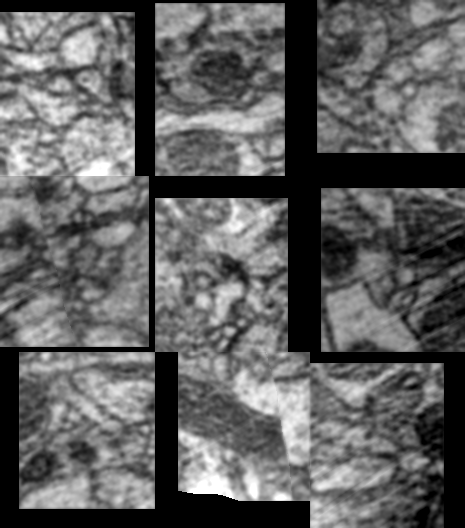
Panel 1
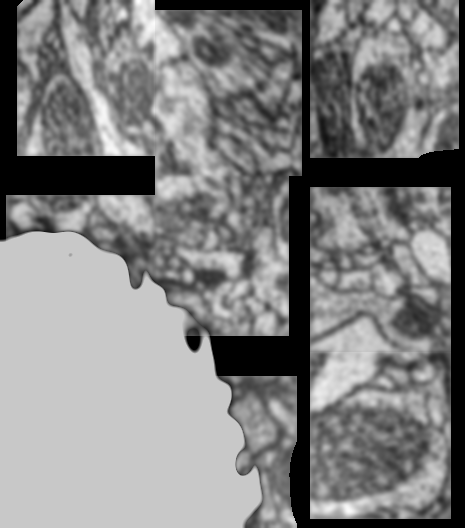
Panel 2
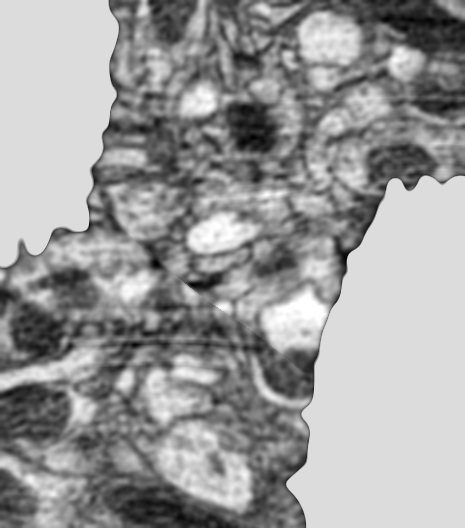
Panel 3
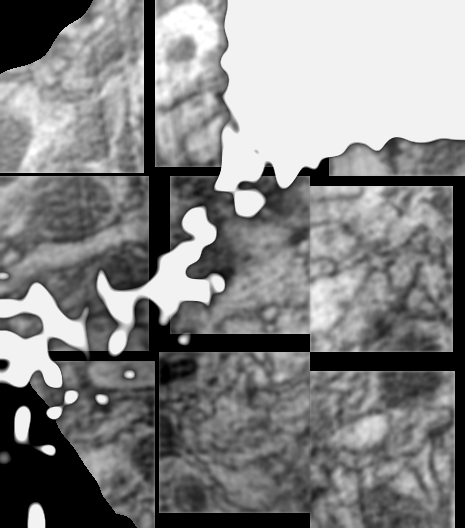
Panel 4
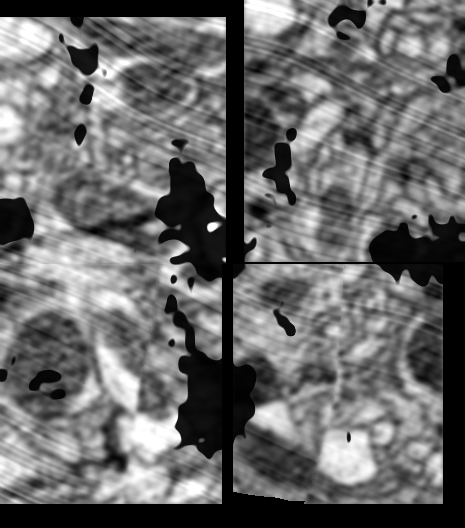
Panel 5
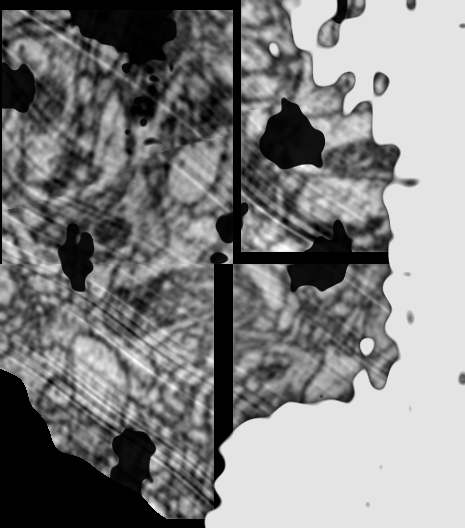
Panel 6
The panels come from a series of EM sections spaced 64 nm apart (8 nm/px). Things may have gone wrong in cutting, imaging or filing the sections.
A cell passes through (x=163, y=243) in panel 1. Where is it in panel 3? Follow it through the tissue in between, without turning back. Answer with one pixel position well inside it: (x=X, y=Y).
(x=220, y=412)

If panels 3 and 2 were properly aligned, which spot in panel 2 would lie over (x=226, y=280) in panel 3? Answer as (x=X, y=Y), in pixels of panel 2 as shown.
(x=390, y=274)

